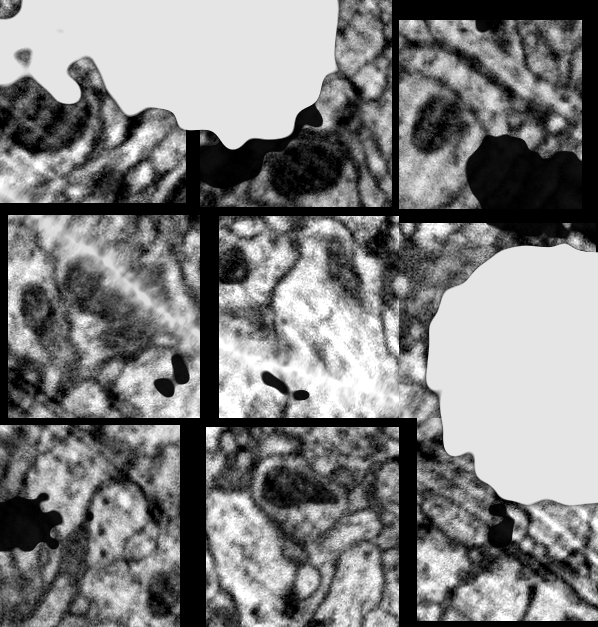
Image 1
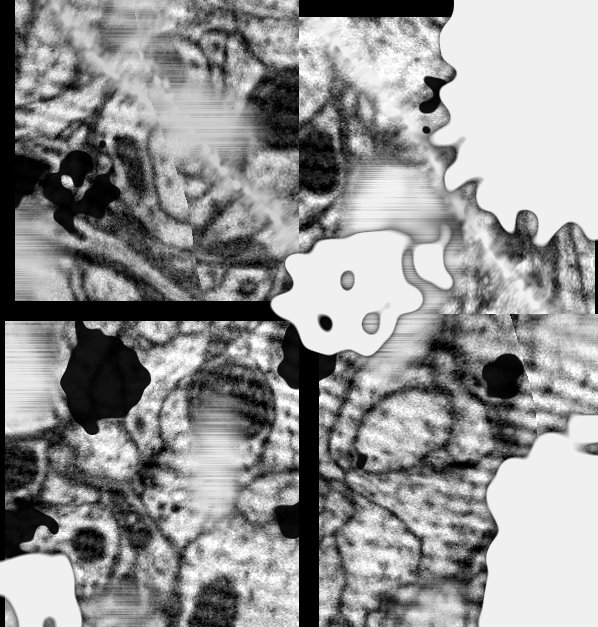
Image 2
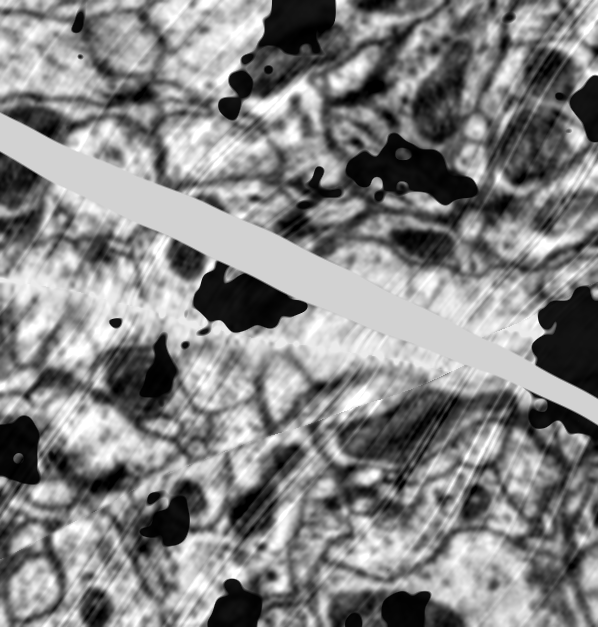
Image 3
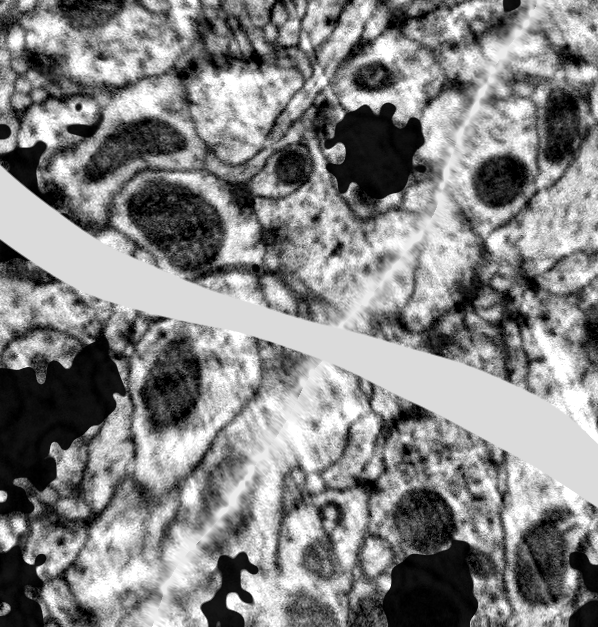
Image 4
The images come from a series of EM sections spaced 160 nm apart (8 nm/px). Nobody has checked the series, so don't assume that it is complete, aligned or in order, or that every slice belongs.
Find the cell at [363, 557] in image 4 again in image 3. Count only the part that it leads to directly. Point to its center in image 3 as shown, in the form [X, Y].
[473, 165]

